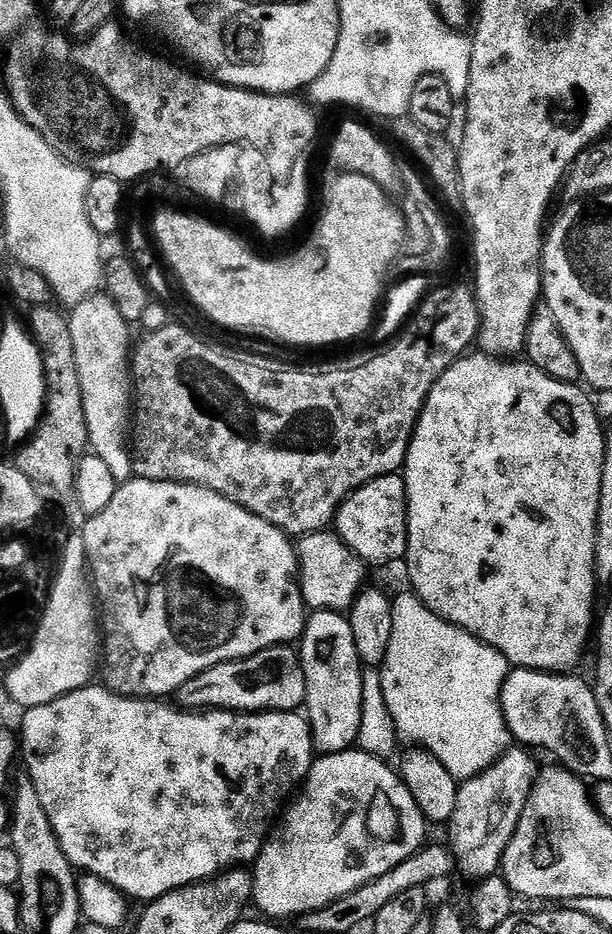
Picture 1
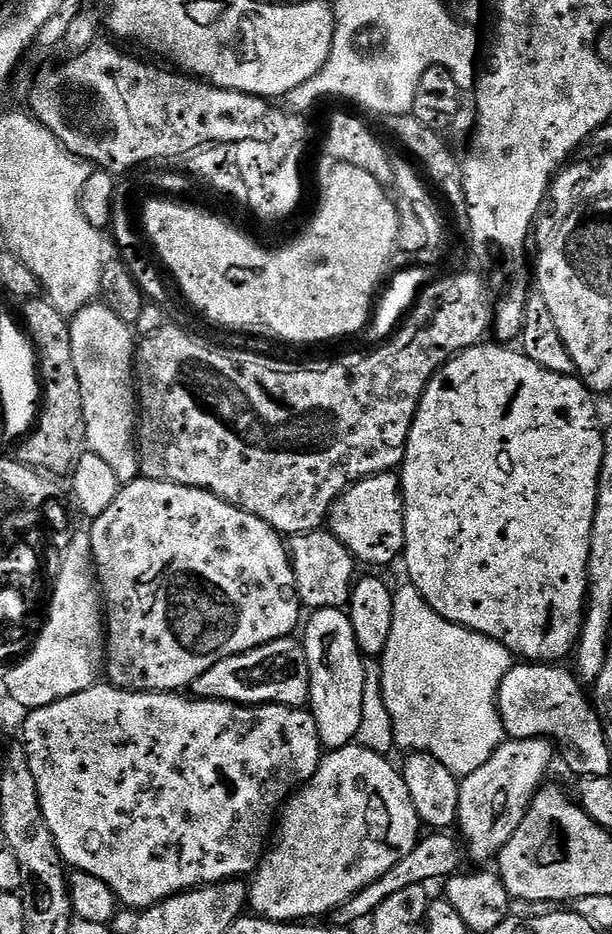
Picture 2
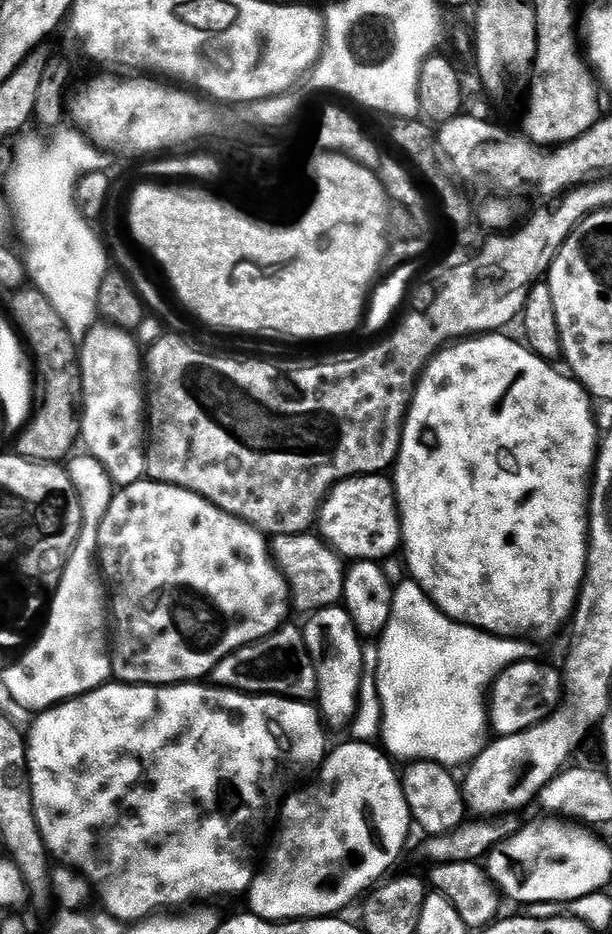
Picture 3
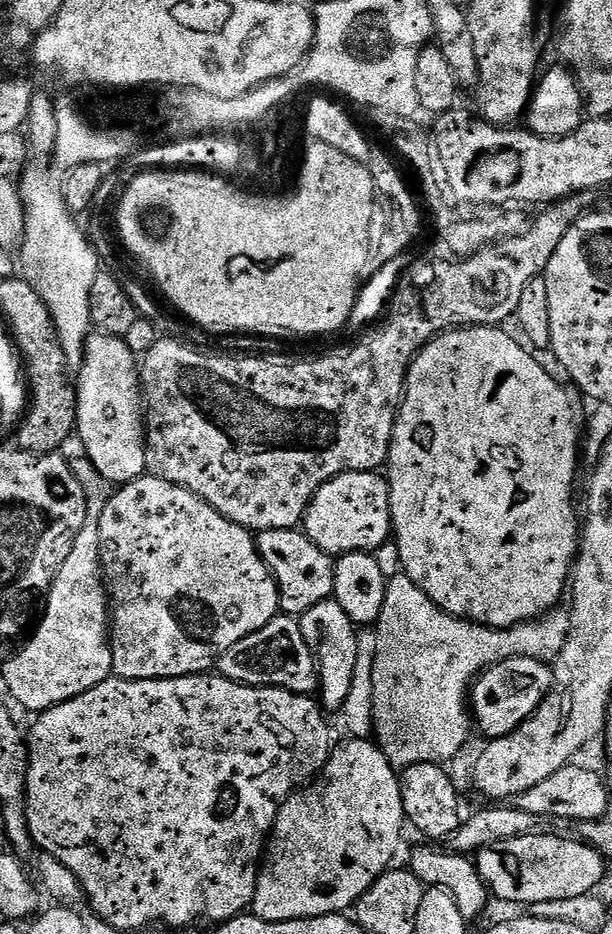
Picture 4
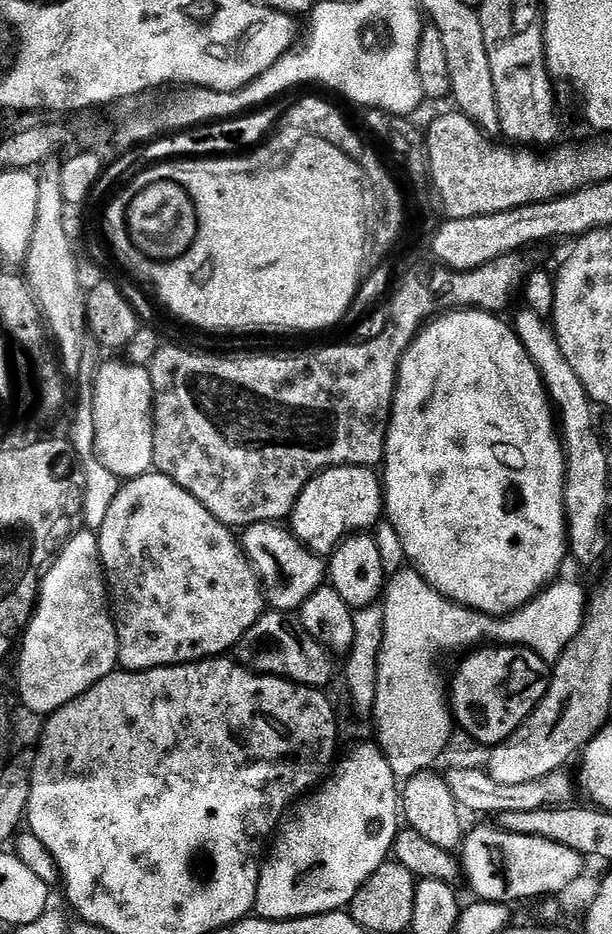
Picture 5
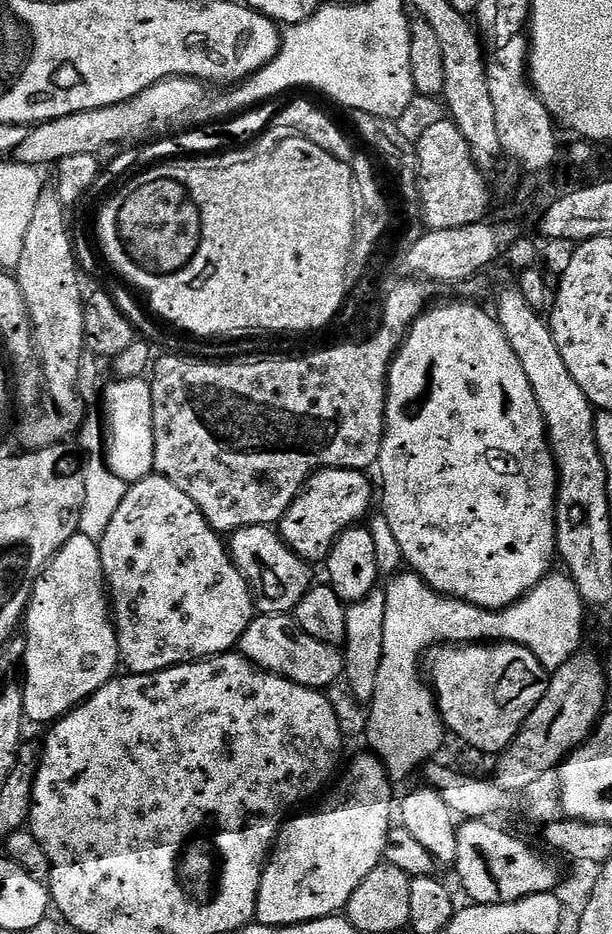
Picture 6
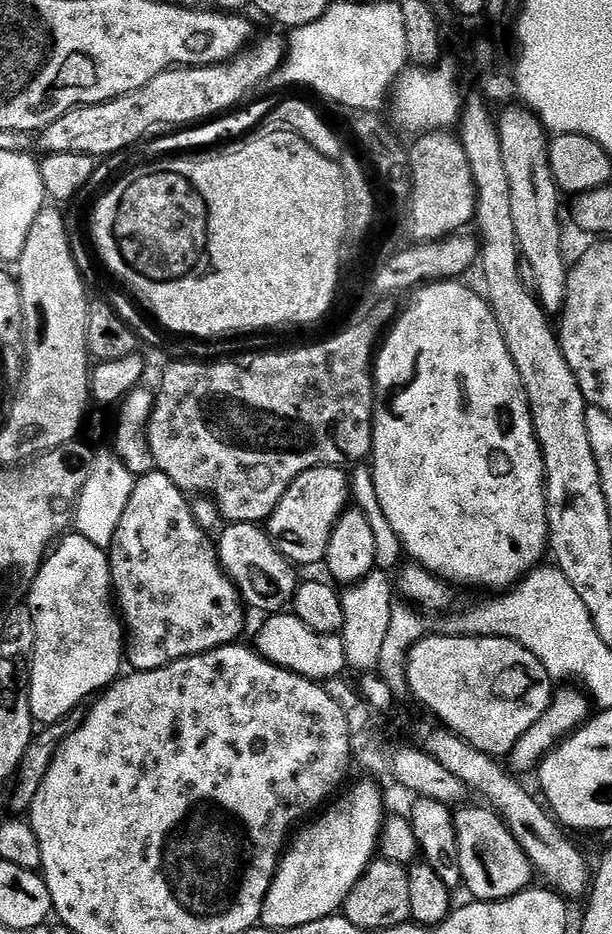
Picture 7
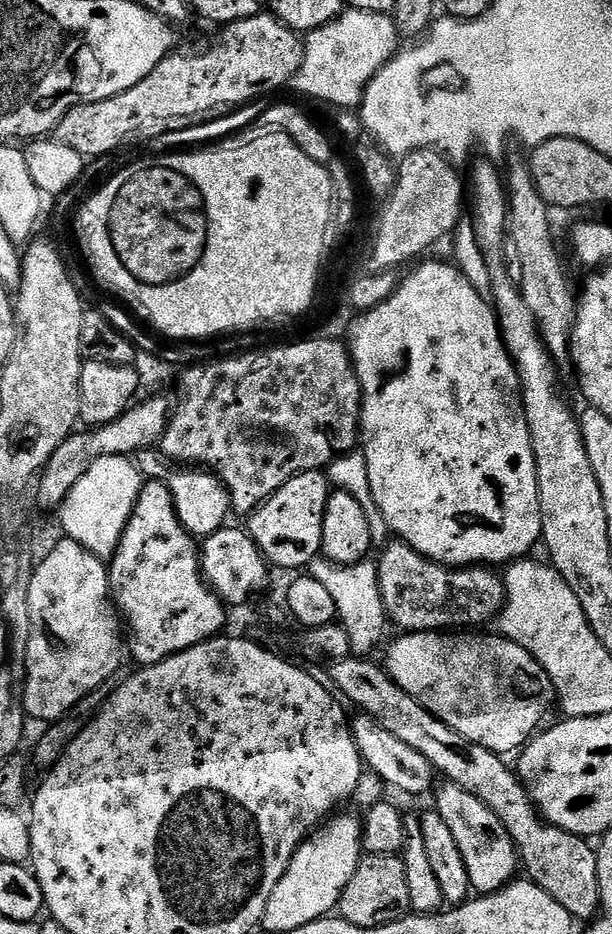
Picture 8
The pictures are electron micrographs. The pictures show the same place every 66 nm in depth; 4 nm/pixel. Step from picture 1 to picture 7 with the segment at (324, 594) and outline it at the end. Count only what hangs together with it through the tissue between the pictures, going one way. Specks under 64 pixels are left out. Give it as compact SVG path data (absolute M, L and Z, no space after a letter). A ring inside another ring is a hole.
M229 523L227 527L219 533L220 540L218 536L218 555L224 575L235 584L241 601L249 609L257 608L258 611L264 612L260 614L276 614L287 609L298 587L297 565L282 555L260 524Z

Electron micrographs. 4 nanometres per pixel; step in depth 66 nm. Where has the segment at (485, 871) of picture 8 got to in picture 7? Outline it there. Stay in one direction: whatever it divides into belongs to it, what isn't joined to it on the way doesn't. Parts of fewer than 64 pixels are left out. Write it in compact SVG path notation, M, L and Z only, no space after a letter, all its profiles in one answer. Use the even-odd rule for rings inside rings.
M491 807L455 809L458 854L460 855L460 879L468 887L469 897L480 902L505 900L524 891L533 883L532 863L526 858L522 846L510 834L508 825Z

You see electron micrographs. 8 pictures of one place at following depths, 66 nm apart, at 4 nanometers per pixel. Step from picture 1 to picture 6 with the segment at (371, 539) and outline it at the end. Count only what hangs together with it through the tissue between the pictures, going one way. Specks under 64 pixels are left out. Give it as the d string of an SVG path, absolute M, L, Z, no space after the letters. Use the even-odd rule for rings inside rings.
M321 468L313 472L280 519L280 537L304 560L327 561L338 537L348 528L359 525L373 511L372 484L364 476L367 475L355 468Z

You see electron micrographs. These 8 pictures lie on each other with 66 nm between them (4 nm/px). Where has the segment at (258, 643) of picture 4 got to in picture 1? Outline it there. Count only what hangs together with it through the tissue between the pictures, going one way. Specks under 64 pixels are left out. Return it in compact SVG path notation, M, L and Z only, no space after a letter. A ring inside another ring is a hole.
M281 646L267 648L244 660L231 660L229 664L219 664L190 682L186 682L174 694L174 700L184 710L227 710L229 712L295 712L306 698L306 674L300 664L300 654L295 647Z

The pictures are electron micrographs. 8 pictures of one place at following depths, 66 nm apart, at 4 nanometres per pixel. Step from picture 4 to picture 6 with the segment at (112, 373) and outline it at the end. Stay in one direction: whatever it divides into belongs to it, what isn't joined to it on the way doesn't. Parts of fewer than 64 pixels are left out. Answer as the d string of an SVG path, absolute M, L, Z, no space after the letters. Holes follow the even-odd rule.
M125 375L123 378L116 378L112 385L104 392L104 428L108 431L108 456L106 455L106 463L108 469L114 474L118 474L118 478L122 478L125 484L131 486L137 480L153 475L154 469L152 467L152 455L154 454L154 430L152 429L152 386L147 379L139 376Z

